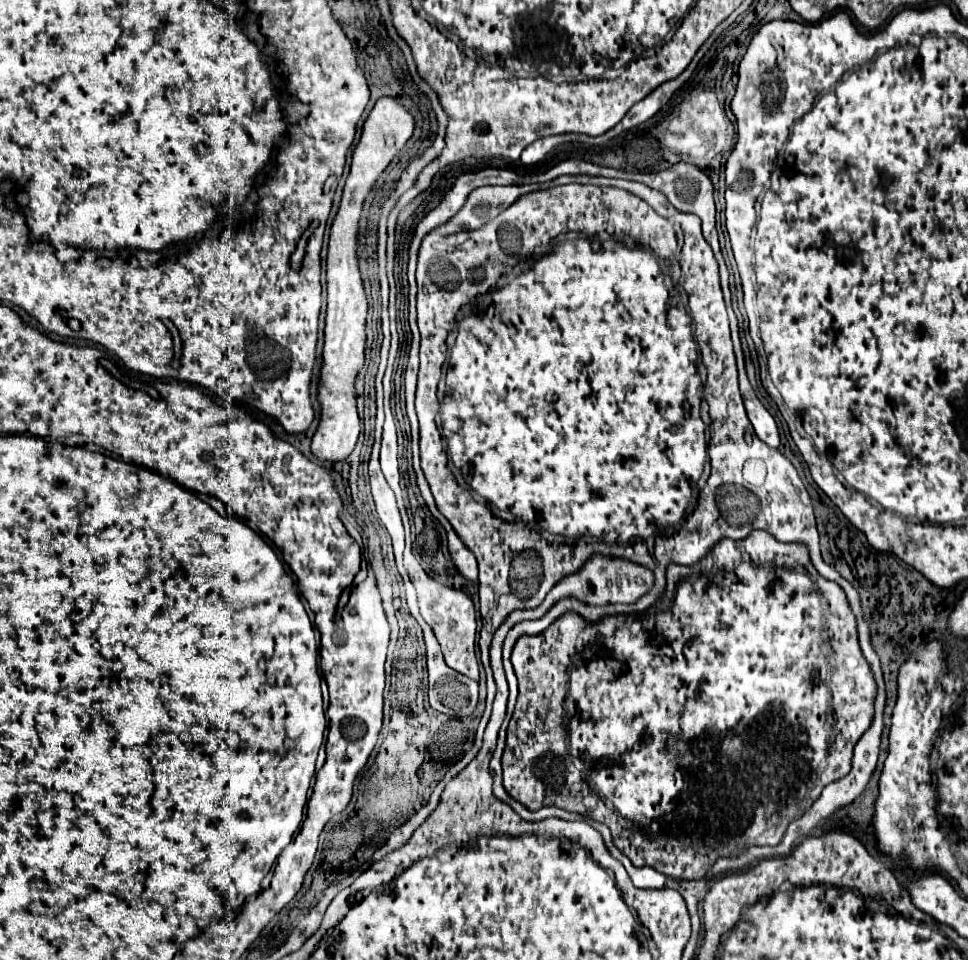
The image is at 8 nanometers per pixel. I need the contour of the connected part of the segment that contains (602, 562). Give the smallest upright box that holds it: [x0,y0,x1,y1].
[506,554,654,626]

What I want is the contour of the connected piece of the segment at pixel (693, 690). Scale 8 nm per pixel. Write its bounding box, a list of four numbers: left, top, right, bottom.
[502,530,876,880]

